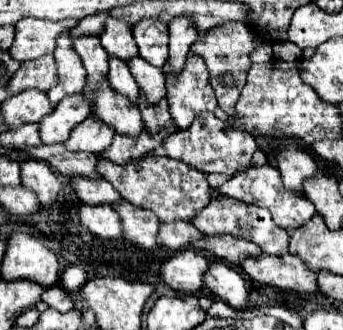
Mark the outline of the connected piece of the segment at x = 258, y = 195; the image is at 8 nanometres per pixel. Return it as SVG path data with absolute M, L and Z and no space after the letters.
M270 162L262 164L262 166L250 166L246 172L240 172L236 176L232 176L228 182L224 182L220 188L218 188L222 194L226 196L232 196L232 198L238 198L242 202L248 202L248 204L258 204L258 206L264 206L272 212L272 218L274 222L280 226L280 228L298 228L302 224L306 224L314 214L316 214L316 208L314 204L304 196L304 194L298 194L298 192L290 192L282 186L282 180L280 180L280 172L276 166L272 166Z

